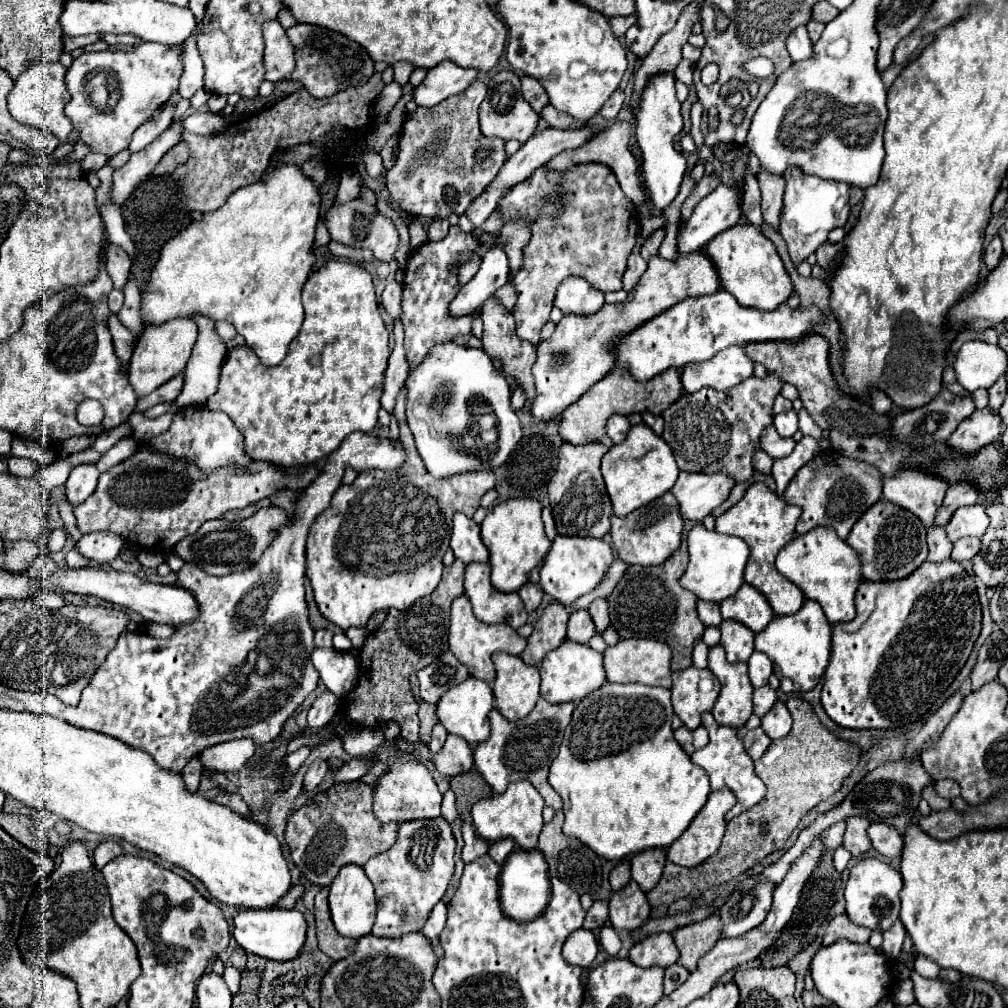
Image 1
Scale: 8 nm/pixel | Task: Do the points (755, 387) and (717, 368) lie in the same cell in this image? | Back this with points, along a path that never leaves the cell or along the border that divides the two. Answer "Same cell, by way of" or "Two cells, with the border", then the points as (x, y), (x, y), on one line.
Two cells, with the border (682, 392), (694, 393), (705, 387), (719, 391), (729, 390), (754, 375)

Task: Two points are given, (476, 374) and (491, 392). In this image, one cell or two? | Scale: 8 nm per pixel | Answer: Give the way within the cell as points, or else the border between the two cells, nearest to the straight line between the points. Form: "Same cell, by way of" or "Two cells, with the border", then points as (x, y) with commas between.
Same cell, by way of (487, 382)

